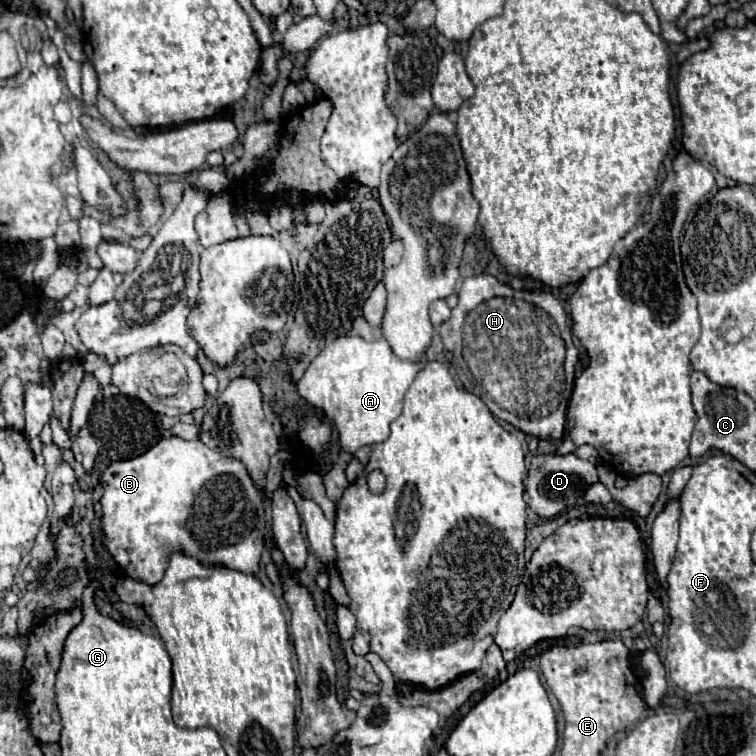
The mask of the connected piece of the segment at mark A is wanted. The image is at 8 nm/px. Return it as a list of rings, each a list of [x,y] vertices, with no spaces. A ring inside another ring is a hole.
[[[346,335],[326,345],[326,349],[314,357],[296,389],[302,399],[312,407],[322,409],[334,423],[340,447],[346,453],[356,453],[364,445],[386,441],[390,435],[390,421],[402,413],[404,393],[422,365],[424,361],[410,363],[394,357],[384,339],[364,341],[362,337]]]

